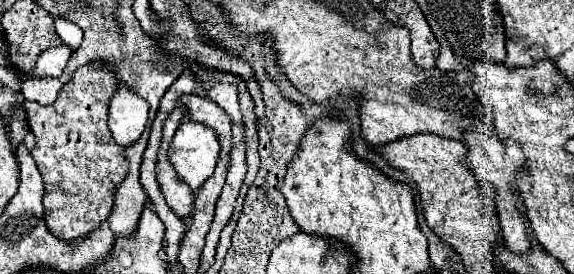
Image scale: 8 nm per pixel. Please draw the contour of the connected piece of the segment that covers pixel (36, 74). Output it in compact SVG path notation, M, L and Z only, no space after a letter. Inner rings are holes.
M60 44L56 48L50 48L50 50L44 50L42 56L38 58L36 62L36 68L30 76L24 76L20 74L22 80L28 80L28 78L46 78L46 76L60 76L66 62L70 60L70 48L66 44Z

